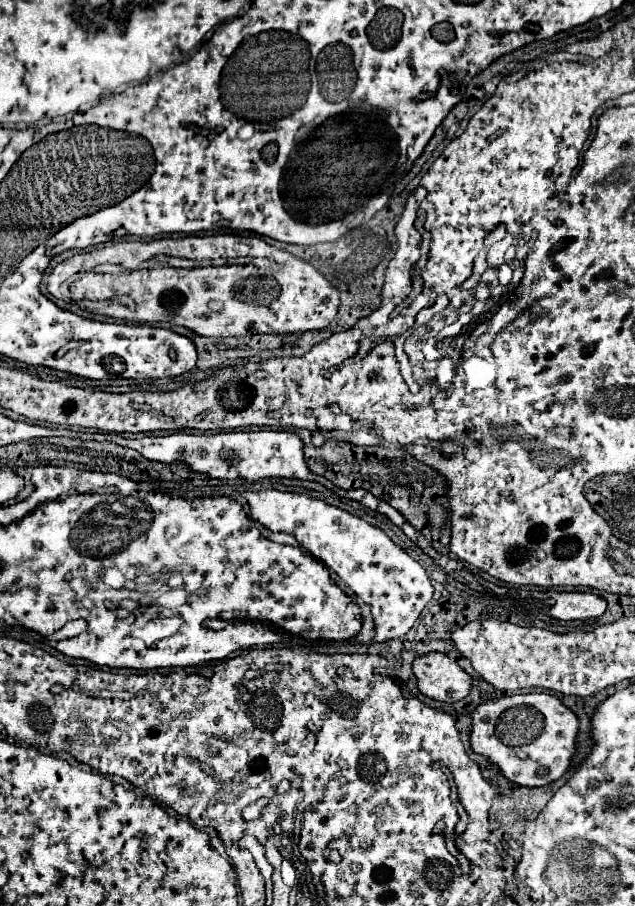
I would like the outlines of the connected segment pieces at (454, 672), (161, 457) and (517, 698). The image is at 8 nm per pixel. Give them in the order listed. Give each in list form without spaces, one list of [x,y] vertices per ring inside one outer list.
[[[428,652],[414,660],[414,676],[424,696],[440,702],[458,702],[470,694],[472,676],[456,660],[440,652]]]
[[[258,430],[258,432],[220,432],[220,434],[170,434],[170,436],[144,436],[138,440],[124,438],[120,434],[102,434],[102,440],[116,442],[138,450],[148,460],[176,462],[184,460],[194,472],[204,472],[210,478],[300,478],[314,480],[316,476],[308,470],[304,462],[302,440],[296,432],[284,430]]]
[[[530,692],[480,704],[472,712],[470,742],[472,750],[496,764],[508,780],[522,786],[548,786],[568,772],[576,754],[576,732],[578,718],[570,708],[552,694]]]

